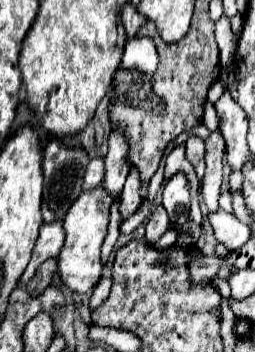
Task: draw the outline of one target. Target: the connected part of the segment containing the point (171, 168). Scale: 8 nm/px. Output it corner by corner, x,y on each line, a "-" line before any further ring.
185,145
175,147
175,149
169,153
169,157
167,157
165,163
167,163
167,165
165,165
165,179
171,179
175,173
185,173
187,179
189,179
189,185
195,187
195,195
197,195
199,179
197,179
197,175
195,175
193,165
191,165
191,163
187,161
187,157
185,157

